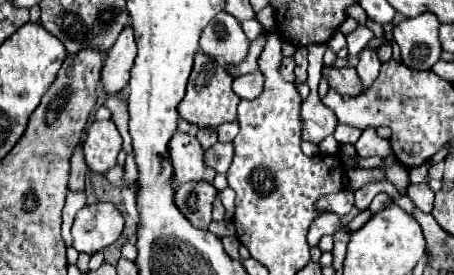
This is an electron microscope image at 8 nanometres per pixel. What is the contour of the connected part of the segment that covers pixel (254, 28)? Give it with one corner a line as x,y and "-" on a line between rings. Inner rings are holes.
255,18
243,22
241,26
243,26
243,30
245,30
245,34
247,34
249,40
257,40
261,34
265,34
265,32
263,32
263,26
261,26
259,20
255,20

